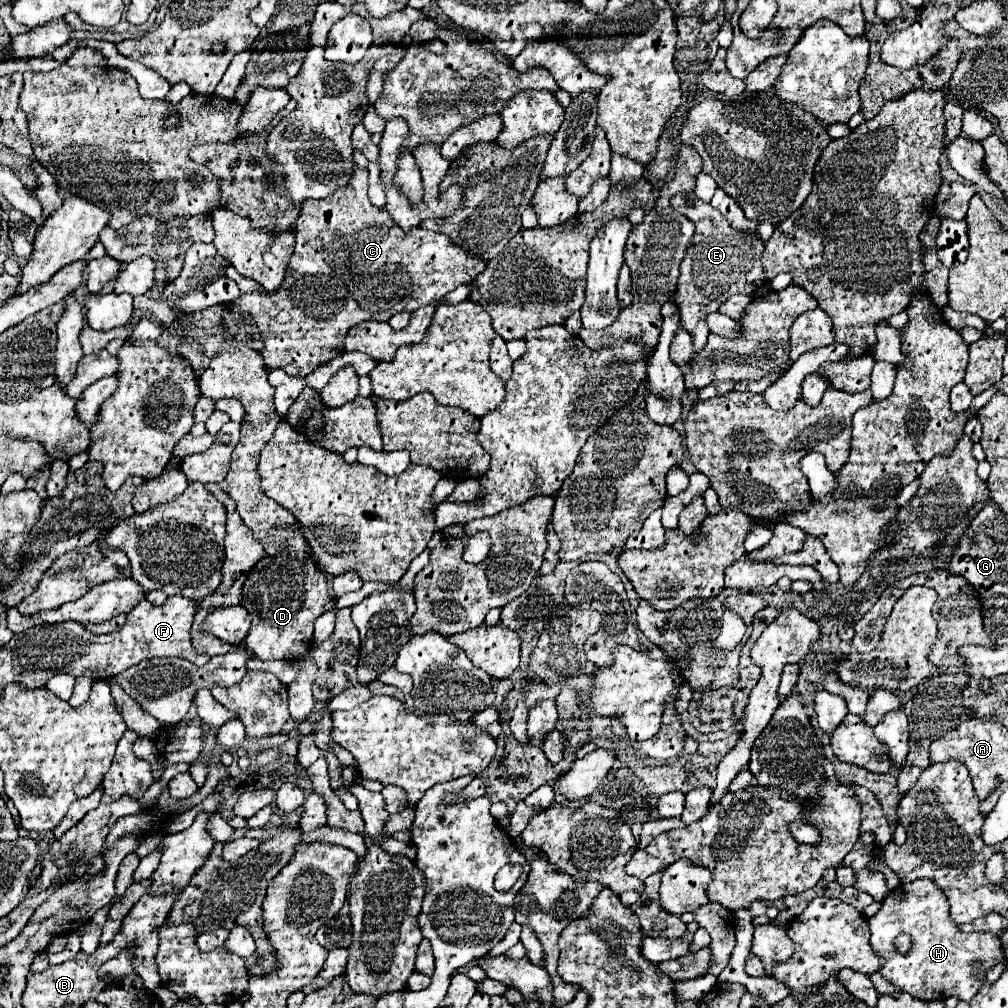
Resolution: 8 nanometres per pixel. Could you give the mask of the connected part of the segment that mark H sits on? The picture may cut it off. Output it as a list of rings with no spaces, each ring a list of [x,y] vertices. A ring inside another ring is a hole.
[[[916,879],[892,889],[882,901],[880,911],[868,919],[868,925],[872,933],[870,945],[884,961],[878,973],[916,999],[944,1001],[948,997],[958,997],[970,1001],[980,989],[980,979],[970,967],[972,961],[982,961],[988,967],[1004,963],[1000,939],[996,935],[986,937],[984,933],[960,931],[960,927],[950,919],[944,891],[932,885],[930,879]],[[902,933],[912,937],[912,947],[906,955],[902,955],[894,945],[894,939]]]

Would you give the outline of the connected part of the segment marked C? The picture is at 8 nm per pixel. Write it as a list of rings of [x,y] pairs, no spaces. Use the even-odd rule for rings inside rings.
[[[356,163],[348,185],[336,189],[324,201],[308,199],[300,209],[296,221],[296,249],[280,289],[272,293],[252,291],[232,301],[232,309],[244,313],[244,317],[252,317],[252,323],[260,329],[260,339],[264,341],[260,355],[270,371],[284,369],[288,375],[306,377],[342,353],[346,333],[360,321],[388,321],[400,311],[412,313],[422,305],[438,303],[452,289],[462,283],[472,283],[472,277],[486,269],[484,261],[466,257],[444,233],[426,231],[424,227],[402,231],[386,209],[374,207],[368,201],[368,171],[360,169]]]

